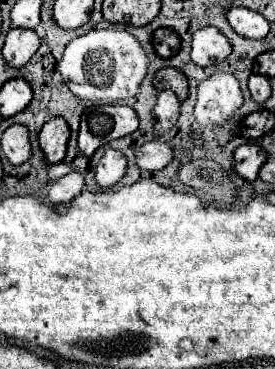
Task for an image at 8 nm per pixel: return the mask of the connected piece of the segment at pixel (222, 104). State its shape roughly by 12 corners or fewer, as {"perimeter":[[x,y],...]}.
{"perimeter":[[235,75],[197,85],[197,123],[229,119],[243,97]]}

